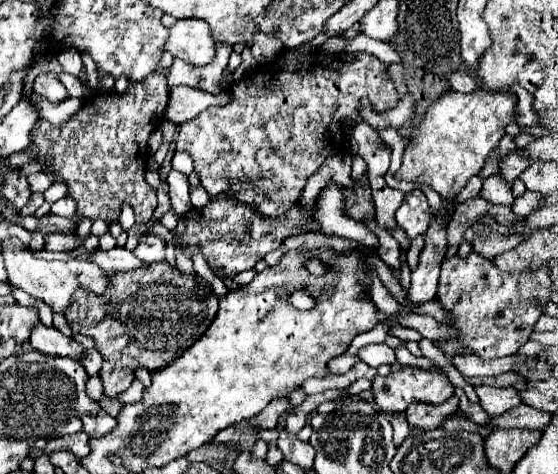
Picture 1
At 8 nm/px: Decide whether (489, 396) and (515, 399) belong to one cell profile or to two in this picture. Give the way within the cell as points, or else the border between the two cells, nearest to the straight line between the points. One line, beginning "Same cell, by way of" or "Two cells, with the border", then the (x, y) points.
Same cell, by way of (490, 397)

